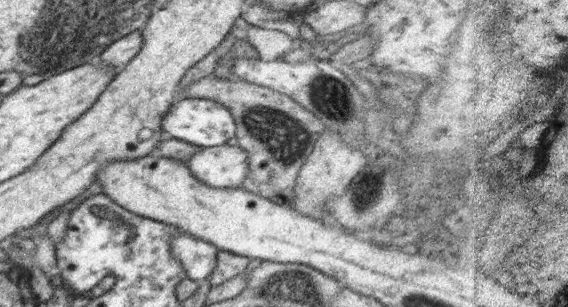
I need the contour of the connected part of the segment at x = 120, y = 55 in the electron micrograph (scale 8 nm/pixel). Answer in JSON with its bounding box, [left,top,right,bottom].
[99,30,142,68]

